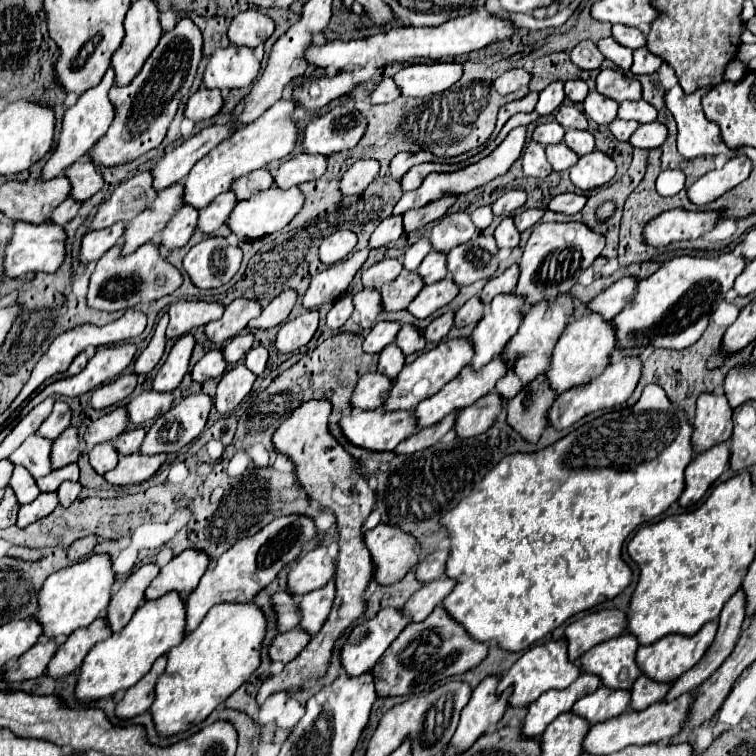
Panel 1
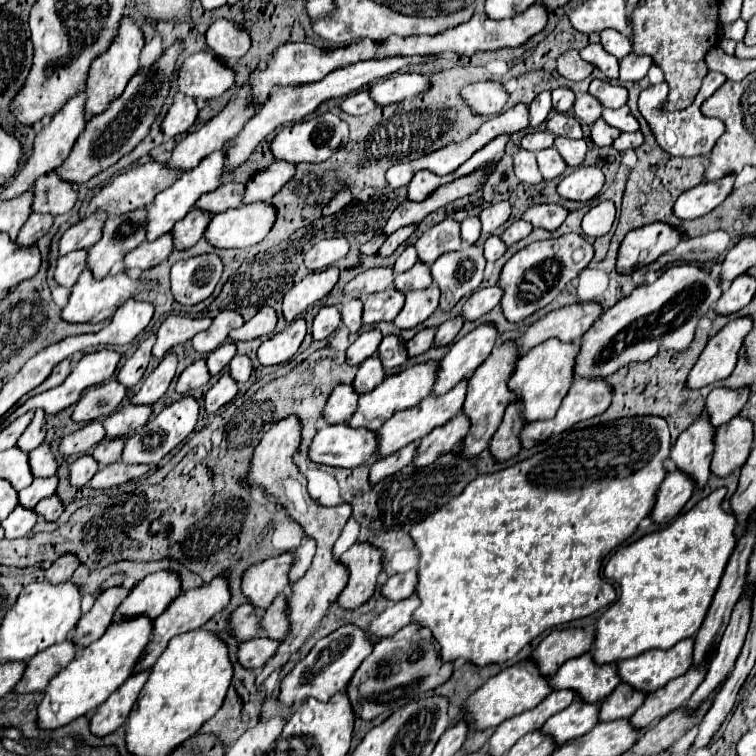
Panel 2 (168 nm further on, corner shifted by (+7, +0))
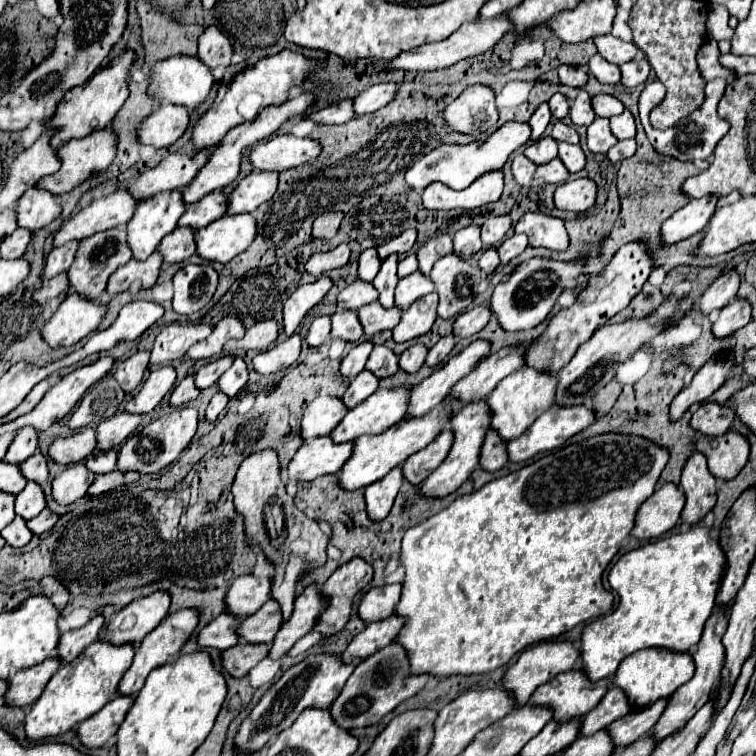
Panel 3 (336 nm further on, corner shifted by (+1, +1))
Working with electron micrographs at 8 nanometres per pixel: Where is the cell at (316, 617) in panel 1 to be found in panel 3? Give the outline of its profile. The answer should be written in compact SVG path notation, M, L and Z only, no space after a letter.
M269 599L257 613L241 619L237 627L237 635L245 643L273 643L277 631L281 627L281 611L277 609L277 601Z

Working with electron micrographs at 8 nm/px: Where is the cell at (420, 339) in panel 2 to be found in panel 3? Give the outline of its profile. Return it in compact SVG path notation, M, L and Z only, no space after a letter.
M413 345L399 355L399 369L405 373L415 373L423 367L425 357L427 357L427 347Z

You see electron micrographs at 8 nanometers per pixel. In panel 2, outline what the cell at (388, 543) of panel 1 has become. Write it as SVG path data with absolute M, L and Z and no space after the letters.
M357 542L339 560L349 568L349 582L337 602L343 608L357 608L373 596L379 584L383 574L383 550L369 542Z

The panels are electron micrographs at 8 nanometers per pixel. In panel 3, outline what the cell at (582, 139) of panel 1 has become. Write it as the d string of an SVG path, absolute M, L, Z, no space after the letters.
M559 143L559 159L563 161L569 173L579 173L585 167L585 155L579 145Z

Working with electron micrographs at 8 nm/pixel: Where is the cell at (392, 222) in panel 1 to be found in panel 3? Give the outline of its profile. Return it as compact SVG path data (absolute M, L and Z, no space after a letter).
M365 249L359 257L359 267L357 267L357 279L359 281L373 281L381 267L381 261L377 261L377 249Z

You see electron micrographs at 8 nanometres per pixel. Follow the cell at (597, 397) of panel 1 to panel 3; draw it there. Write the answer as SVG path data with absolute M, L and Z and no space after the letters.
M567 407L545 411L521 437L507 443L507 457L511 463L533 459L537 453L545 453L561 447L569 437L587 429L595 421L593 409Z

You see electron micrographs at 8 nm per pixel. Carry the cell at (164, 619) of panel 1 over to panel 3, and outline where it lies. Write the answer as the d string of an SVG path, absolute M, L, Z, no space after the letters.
M95 641L69 665L61 665L59 671L47 683L43 695L27 709L25 737L39 743L47 737L57 737L71 731L77 723L89 719L115 697L117 683L133 661L133 645L109 645L107 641Z

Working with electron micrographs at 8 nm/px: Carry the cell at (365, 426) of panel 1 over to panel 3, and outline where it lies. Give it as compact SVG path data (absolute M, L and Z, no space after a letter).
M329 435L317 437L313 441L303 441L295 457L287 465L289 479L295 481L313 481L321 475L331 475L345 465L345 457L349 457L349 445L333 445Z

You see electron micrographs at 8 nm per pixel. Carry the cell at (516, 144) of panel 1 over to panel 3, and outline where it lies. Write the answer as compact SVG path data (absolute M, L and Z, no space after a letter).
M407 229L399 237L395 237L393 241L377 247L377 255L379 255L381 261L385 261L393 253L407 253L415 245L415 239L417 239L417 231L415 229Z

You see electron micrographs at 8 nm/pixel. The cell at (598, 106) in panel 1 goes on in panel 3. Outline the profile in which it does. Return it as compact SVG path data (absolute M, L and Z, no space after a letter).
M581 91L577 95L577 99L571 103L569 119L575 127L587 127L593 123L595 115L593 115L593 107L591 107L591 97L585 91Z

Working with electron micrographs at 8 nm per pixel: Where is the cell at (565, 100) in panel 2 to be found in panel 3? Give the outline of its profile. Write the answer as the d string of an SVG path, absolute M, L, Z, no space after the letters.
M557 93L557 95L553 95L549 99L549 109L551 109L551 115L555 119L565 119L567 113L569 113L569 103L567 103L567 99L561 93Z

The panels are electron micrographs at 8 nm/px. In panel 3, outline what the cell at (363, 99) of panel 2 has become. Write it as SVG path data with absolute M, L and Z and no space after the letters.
M345 99L345 101L339 101L335 105L329 105L329 107L321 109L321 111L307 113L305 117L311 119L311 121L317 121L319 125L335 125L335 123L345 123L345 121L353 119L355 113L353 113L351 99Z

